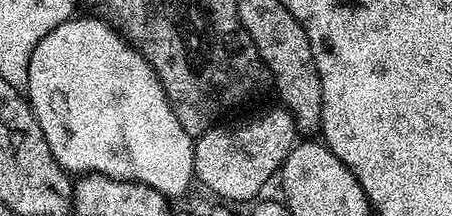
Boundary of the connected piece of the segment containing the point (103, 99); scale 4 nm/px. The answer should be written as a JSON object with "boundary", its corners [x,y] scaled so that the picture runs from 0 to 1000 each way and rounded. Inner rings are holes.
{"boundary":[[[164,74],[150,102],[131,111],[131,130],[104,148],[104,167],[95,167],[95,185],[86,185],[77,241],[69,241],[64,389],[60,403],[60,468],[73,495],[73,532],[82,542],[86,593],[95,593],[95,630],[104,648],[122,741],[135,764],[135,782],[155,810],[235,806],[239,824],[261,824],[274,843],[312,843],[321,861],[343,870],[354,898],[365,903],[376,926],[400,917],[416,889],[418,856],[429,856],[431,843],[429,625],[418,620],[405,593],[405,574],[396,574],[396,556],[383,514],[383,491],[374,477],[374,449],[365,440],[361,389],[352,370],[352,352],[334,315],[327,278],[301,222],[285,208],[230,79],[223,83],[177,83],[177,74]]]}

